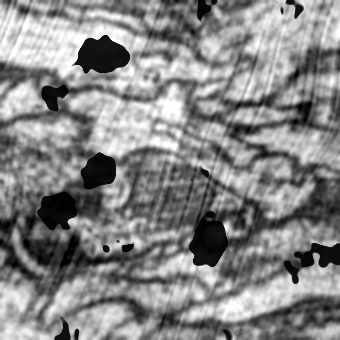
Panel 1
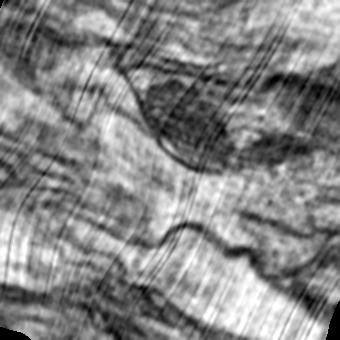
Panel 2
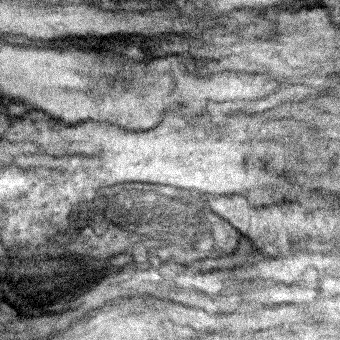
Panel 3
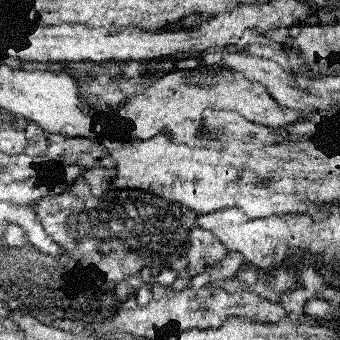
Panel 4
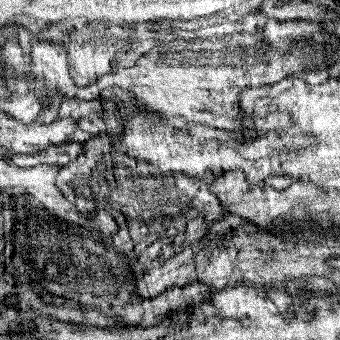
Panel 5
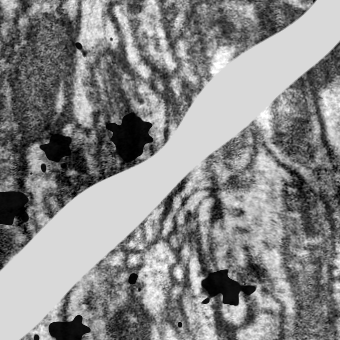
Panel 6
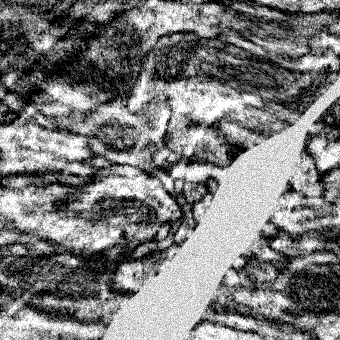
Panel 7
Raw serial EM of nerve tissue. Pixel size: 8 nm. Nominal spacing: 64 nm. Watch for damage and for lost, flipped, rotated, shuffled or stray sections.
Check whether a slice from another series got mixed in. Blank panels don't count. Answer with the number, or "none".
none

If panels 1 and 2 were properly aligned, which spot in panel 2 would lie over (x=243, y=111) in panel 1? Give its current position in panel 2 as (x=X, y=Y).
(x=96, y=190)

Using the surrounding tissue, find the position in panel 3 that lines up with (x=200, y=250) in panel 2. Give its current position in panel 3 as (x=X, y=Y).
(x=119, y=115)

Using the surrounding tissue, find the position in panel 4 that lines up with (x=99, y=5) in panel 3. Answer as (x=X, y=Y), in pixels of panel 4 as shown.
(x=91, y=31)

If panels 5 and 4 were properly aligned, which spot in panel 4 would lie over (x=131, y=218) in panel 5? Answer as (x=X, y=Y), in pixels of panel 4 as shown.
(x=133, y=246)

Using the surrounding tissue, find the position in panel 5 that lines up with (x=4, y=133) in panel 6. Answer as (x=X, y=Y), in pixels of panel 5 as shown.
(x=135, y=306)

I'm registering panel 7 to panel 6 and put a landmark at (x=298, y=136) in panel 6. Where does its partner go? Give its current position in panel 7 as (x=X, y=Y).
(x=103, y=55)

